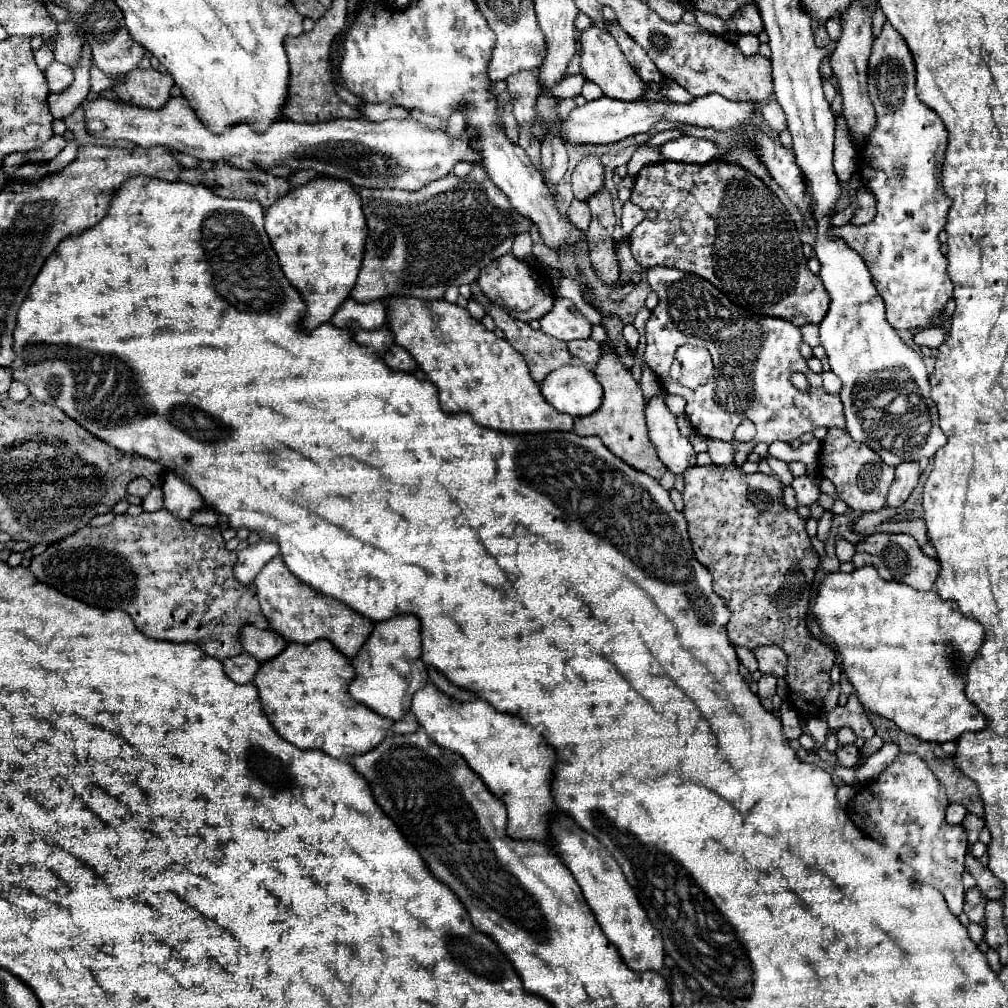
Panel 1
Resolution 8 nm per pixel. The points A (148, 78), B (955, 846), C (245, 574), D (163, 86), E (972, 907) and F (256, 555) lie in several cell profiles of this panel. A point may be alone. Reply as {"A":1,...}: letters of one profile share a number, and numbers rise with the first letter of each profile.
{"A":1,"B":2,"C":3,"D":1,"E":4,"F":3}

